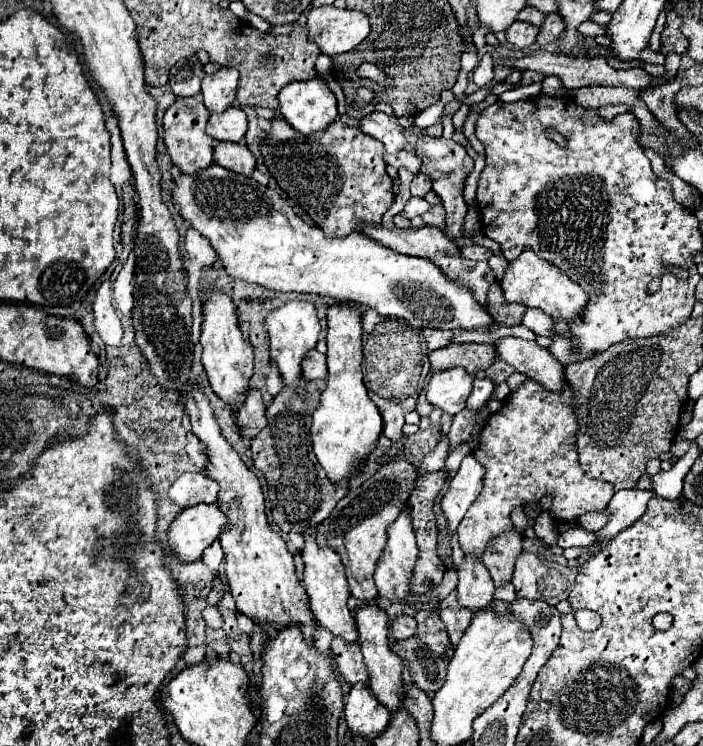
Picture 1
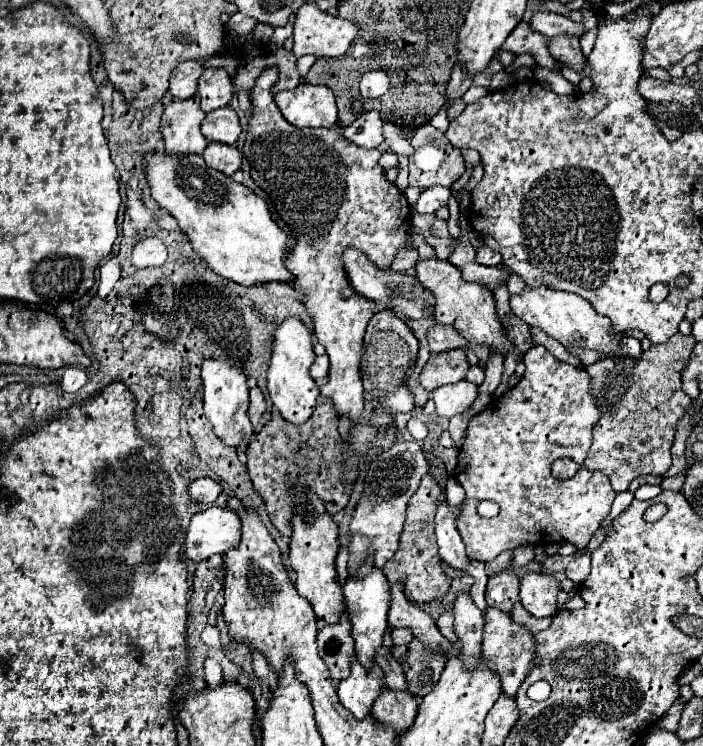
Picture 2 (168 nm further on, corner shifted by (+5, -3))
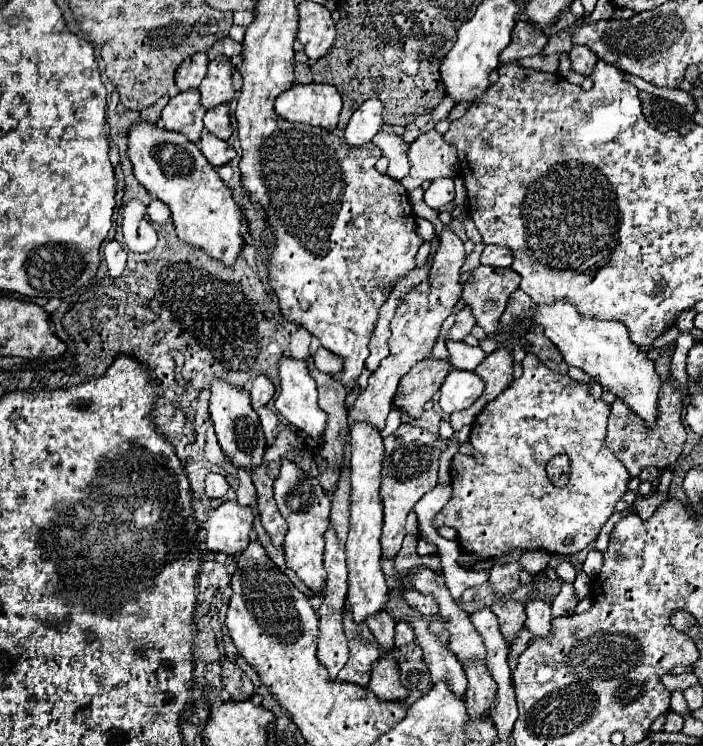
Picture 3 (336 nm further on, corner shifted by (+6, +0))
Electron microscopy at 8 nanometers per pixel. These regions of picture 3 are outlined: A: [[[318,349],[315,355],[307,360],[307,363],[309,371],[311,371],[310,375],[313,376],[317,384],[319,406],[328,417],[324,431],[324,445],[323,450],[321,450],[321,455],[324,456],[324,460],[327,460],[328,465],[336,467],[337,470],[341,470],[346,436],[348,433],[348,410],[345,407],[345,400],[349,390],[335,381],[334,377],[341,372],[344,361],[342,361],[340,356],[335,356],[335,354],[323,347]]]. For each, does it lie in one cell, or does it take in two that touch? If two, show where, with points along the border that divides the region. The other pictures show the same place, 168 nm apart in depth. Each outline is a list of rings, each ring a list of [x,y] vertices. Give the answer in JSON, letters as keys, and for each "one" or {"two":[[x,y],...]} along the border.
{"A":{"two":[[311,358],[318,369],[333,377]]}}

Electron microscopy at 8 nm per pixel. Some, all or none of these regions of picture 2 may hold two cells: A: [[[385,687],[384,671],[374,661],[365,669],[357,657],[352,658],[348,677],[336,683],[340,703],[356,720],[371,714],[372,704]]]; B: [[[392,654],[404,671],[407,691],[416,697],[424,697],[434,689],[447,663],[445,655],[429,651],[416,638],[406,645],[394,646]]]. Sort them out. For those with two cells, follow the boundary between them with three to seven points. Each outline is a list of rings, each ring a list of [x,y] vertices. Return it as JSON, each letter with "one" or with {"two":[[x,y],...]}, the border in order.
{"A":"one","B":"one"}

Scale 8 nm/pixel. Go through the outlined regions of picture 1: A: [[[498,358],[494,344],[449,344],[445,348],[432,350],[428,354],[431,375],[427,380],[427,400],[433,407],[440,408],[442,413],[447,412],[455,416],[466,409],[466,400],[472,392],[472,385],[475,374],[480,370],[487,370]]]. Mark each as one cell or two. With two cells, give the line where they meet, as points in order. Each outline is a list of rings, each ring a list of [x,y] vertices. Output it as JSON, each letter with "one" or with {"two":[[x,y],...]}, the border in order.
{"A":{"two":[[432,373],[438,369],[459,366],[464,367],[473,376]]}}

